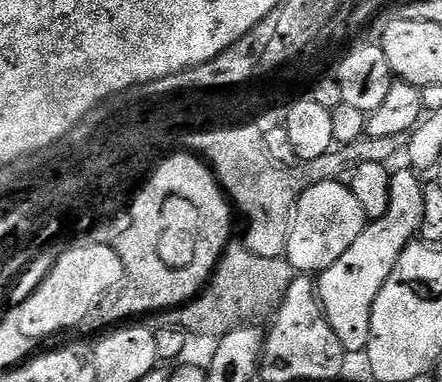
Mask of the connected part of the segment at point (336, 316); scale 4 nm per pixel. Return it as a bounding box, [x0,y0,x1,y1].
[316,170,424,356]

